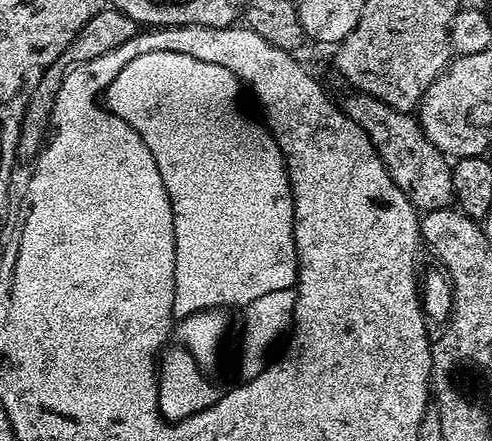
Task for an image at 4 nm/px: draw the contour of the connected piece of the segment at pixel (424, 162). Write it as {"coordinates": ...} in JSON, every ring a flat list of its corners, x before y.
{"coordinates":[[349,94,343,111,365,131,371,146,379,154,391,182,422,213,450,207,454,203,451,174,453,169,445,153,438,150,424,134,420,123,410,113,395,110,379,98,364,94]]}

